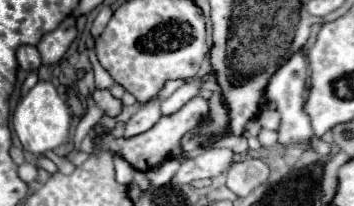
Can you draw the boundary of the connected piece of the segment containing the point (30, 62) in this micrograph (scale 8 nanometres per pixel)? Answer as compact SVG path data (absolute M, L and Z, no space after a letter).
M21 46L17 50L17 62L23 70L27 72L35 72L39 70L41 66L41 56L39 56L39 50L35 46Z

